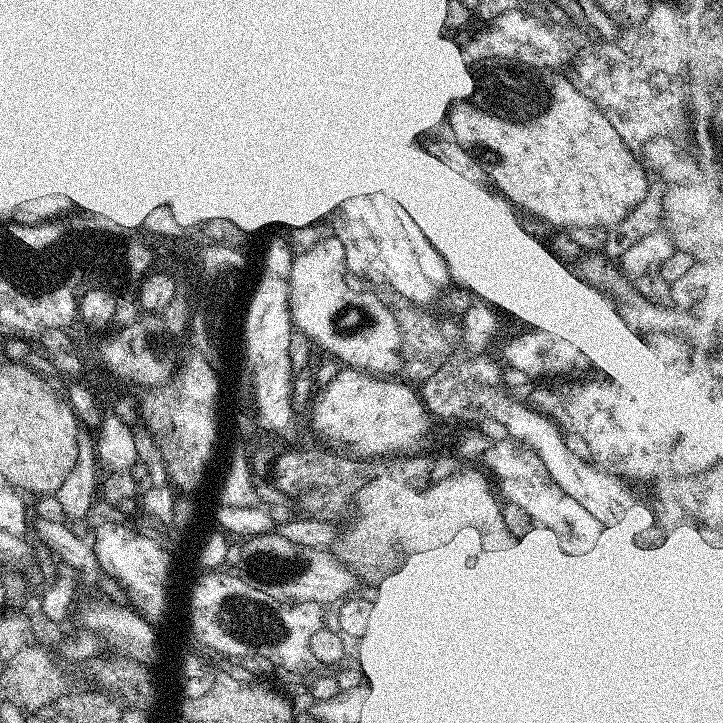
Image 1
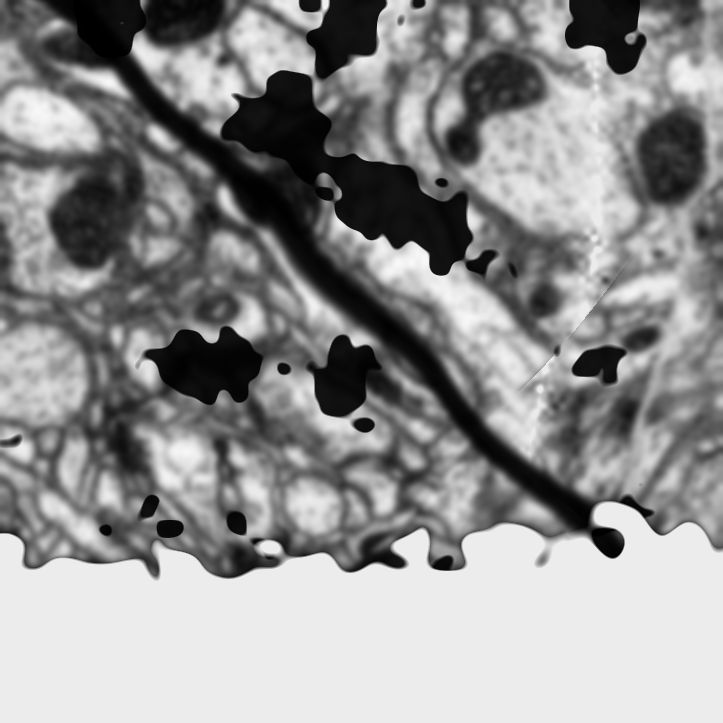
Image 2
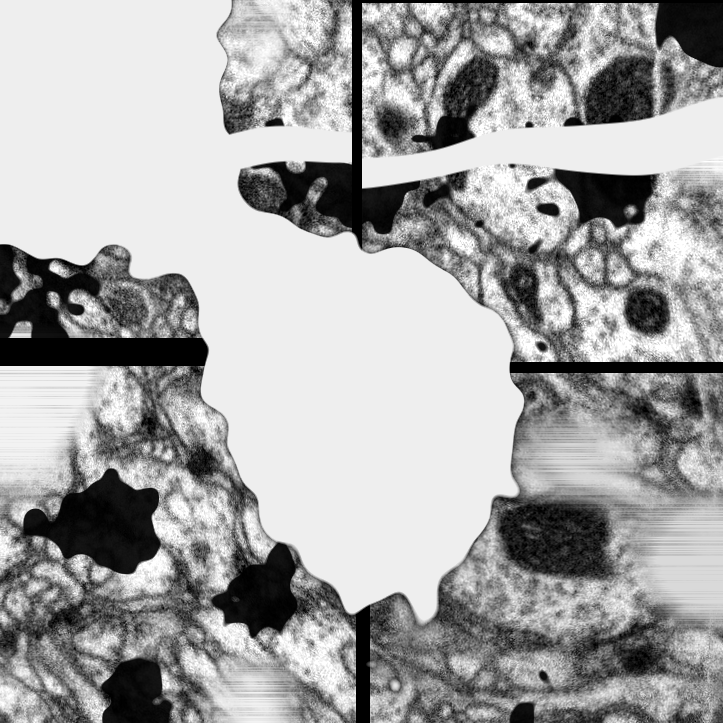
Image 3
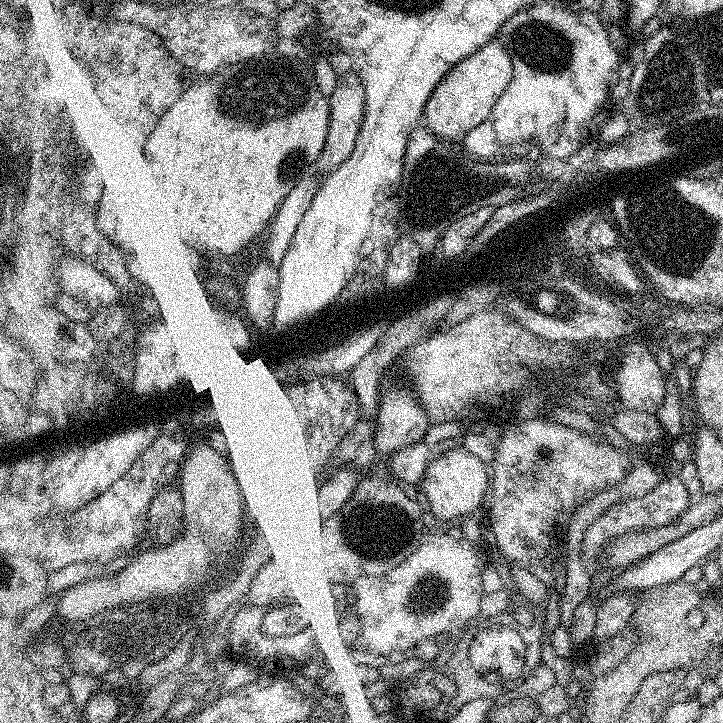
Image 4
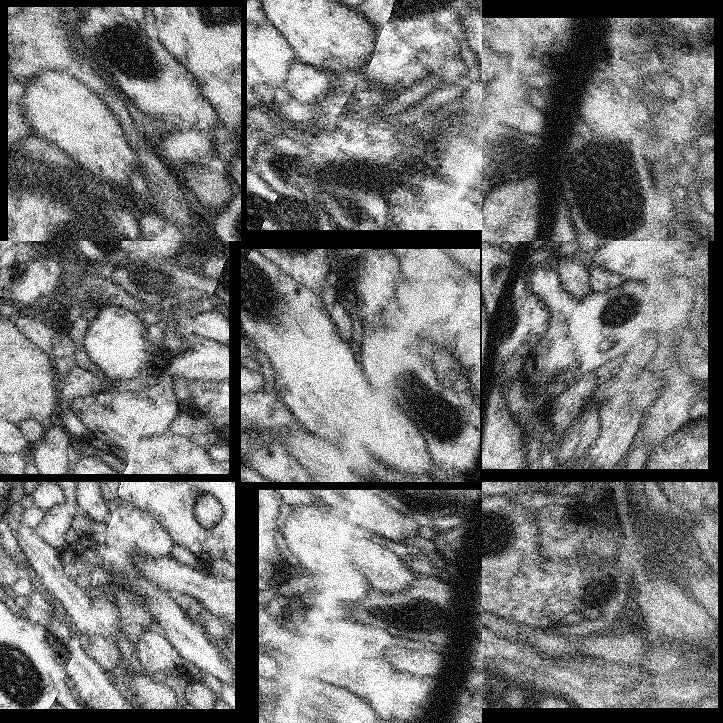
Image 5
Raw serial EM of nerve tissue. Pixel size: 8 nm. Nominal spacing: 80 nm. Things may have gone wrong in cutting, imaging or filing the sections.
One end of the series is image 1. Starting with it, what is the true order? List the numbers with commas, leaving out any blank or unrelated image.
1, 4, 2, 5, 3

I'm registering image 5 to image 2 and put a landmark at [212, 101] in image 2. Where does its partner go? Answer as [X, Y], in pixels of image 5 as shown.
[257, 67]

